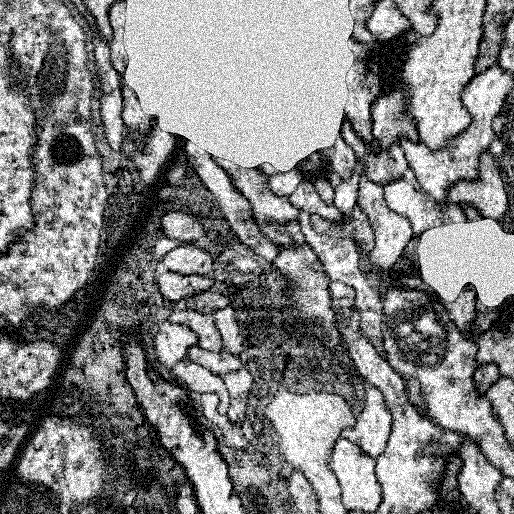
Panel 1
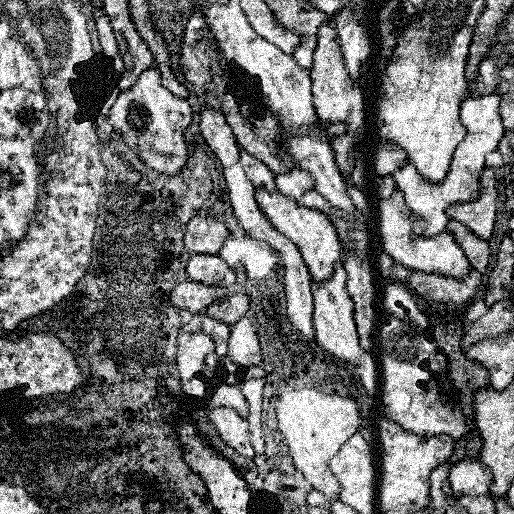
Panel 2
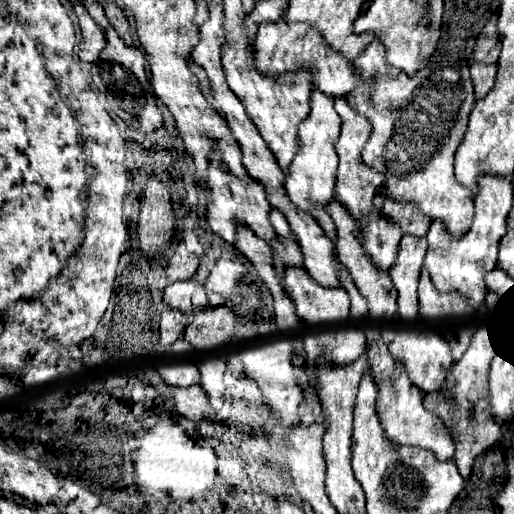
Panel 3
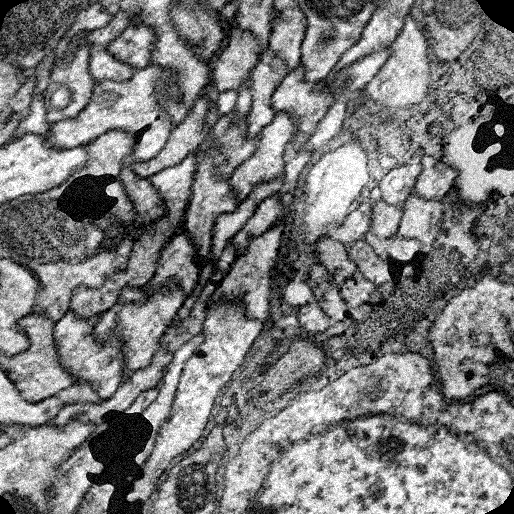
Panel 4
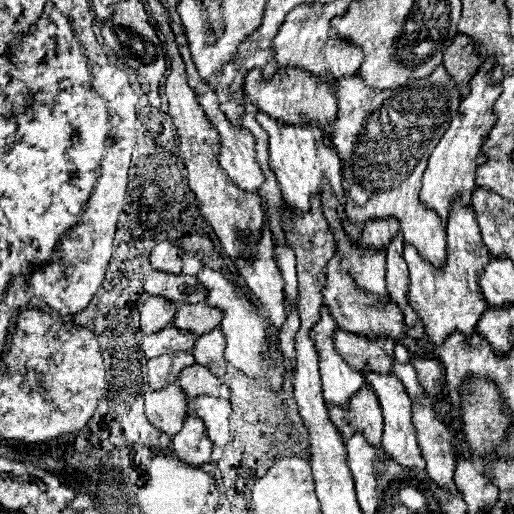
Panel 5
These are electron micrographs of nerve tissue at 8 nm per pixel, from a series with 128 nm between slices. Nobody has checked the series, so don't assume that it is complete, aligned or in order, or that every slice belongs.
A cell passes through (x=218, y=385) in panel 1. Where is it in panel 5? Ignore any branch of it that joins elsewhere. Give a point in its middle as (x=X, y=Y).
(x=166, y=409)

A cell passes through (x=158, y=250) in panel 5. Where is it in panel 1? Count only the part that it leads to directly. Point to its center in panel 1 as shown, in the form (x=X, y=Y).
(x=181, y=226)

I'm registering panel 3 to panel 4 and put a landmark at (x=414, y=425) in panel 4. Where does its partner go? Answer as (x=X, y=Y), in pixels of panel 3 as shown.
(x=50, y=289)

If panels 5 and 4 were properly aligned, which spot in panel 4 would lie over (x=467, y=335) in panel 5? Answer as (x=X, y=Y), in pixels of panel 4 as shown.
(x=176, y=59)

